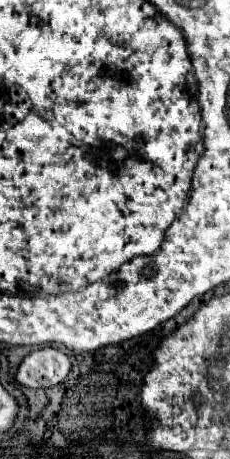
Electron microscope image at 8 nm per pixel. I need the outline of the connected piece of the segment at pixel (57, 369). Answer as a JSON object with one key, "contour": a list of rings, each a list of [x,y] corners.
{"contour":[[[51,346],[33,350],[17,370],[17,382],[27,388],[49,388],[61,384],[71,370],[71,358]]]}

